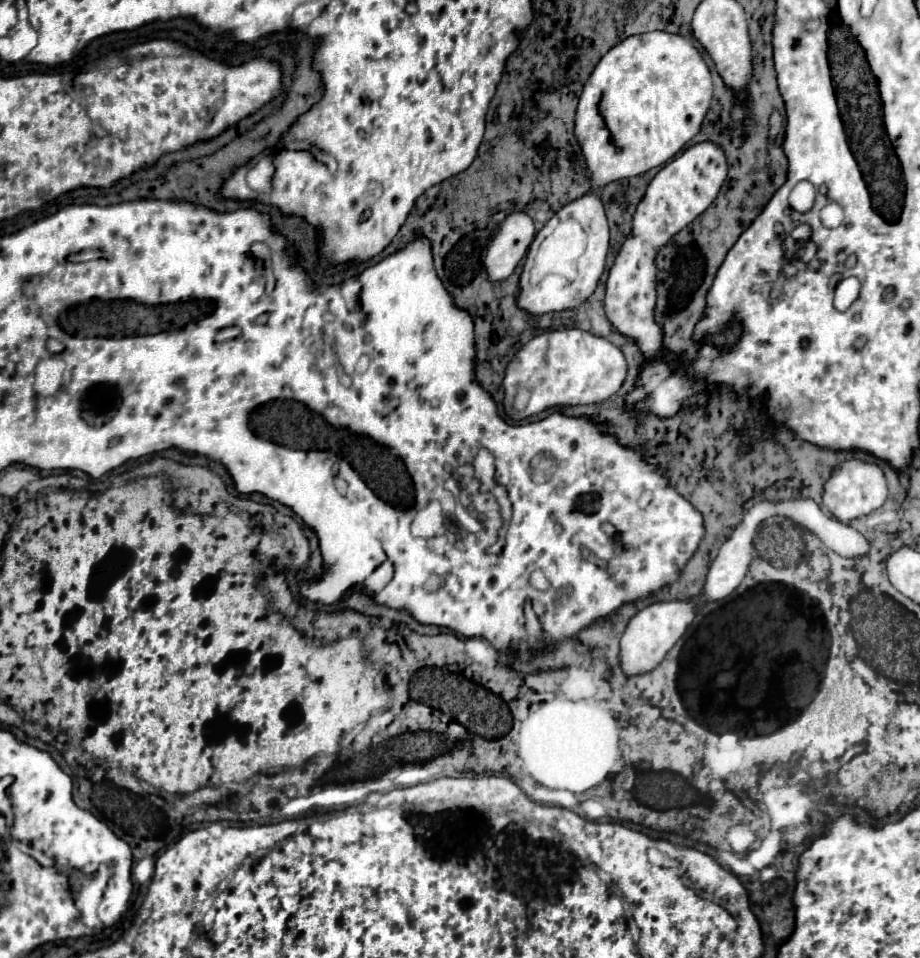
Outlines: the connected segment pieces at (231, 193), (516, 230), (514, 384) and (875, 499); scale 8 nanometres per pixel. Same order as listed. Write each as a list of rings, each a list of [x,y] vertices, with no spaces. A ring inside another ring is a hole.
[[[249,162],[247,166],[241,166],[239,170],[235,170],[235,174],[225,182],[225,186],[221,188],[221,194],[225,198],[237,198],[237,200],[253,200],[257,198],[257,192],[249,192],[249,186],[245,182],[245,174],[247,174],[247,168],[251,166],[253,162]]]
[[[525,212],[507,216],[497,228],[497,234],[493,230],[491,244],[485,254],[485,268],[489,278],[491,280],[509,278],[519,260],[525,256],[533,238],[535,226]]]
[[[579,328],[551,330],[527,342],[519,350],[519,354],[515,354],[515,358],[509,362],[503,380],[505,412],[518,422],[521,418],[539,414],[551,406],[603,402],[621,388],[625,378],[627,360],[623,352],[609,340]],[[513,400],[515,408],[519,410],[513,408]]]
[[[849,458],[833,466],[833,472],[823,484],[823,506],[841,522],[861,518],[877,510],[887,498],[887,480],[883,470],[875,462],[865,462],[859,458]]]

